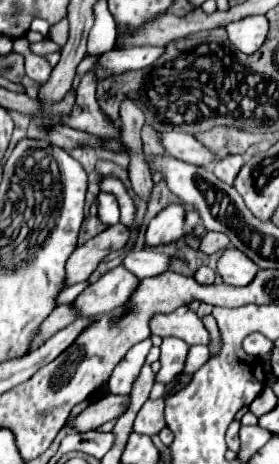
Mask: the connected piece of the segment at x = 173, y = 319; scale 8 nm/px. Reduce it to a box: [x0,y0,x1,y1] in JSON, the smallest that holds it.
[150,306,210,344]

